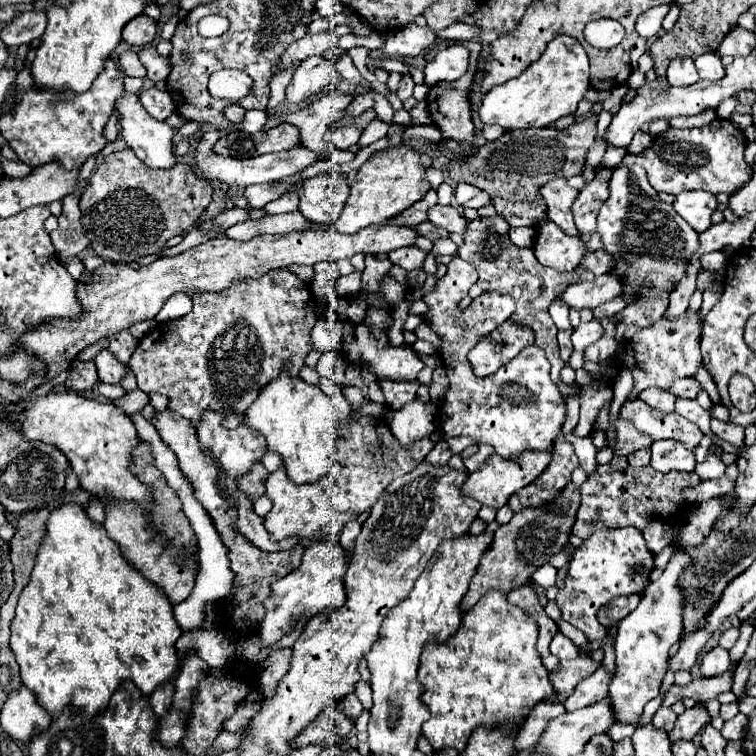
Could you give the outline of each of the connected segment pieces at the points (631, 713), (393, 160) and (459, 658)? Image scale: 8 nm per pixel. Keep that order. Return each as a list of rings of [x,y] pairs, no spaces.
[[[677,549],[669,559],[663,575],[647,585],[639,607],[631,611],[623,621],[619,621],[615,639],[617,675],[609,685],[609,699],[619,723],[635,723],[643,713],[645,703],[659,693],[659,685],[669,661],[667,651],[671,645],[679,643],[683,633],[683,609],[687,597],[681,591],[679,577],[691,565],[693,559],[687,555],[687,549]]]
[[[409,145],[389,147],[385,151],[379,151],[359,167],[355,179],[351,181],[349,199],[335,227],[339,233],[353,235],[363,227],[387,223],[393,217],[397,217],[401,211],[409,209],[413,203],[421,201],[427,191],[429,191],[429,181],[425,177],[425,169],[419,161],[419,155],[413,151],[413,147]]]
[[[489,591],[461,621],[457,633],[445,643],[427,643],[423,663],[419,667],[419,683],[423,685],[421,701],[427,705],[431,719],[423,723],[423,735],[435,747],[467,747],[475,727],[499,727],[509,737],[515,737],[523,727],[533,705],[553,693],[551,673],[541,663],[535,649],[539,625],[519,607],[511,605],[499,591]]]

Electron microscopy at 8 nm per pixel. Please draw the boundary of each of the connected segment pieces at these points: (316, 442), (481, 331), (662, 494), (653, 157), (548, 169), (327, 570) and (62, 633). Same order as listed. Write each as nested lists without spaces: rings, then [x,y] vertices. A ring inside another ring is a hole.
[[[287,371],[279,379],[271,381],[255,399],[245,413],[247,425],[265,437],[269,451],[279,453],[287,475],[293,483],[317,483],[329,475],[335,463],[335,441],[337,441],[337,409],[329,397],[313,385],[303,383],[299,377],[291,379]]]
[[[455,255],[447,265],[447,275],[437,281],[435,291],[423,295],[423,301],[431,307],[425,321],[429,321],[431,329],[443,339],[441,357],[449,377],[449,391],[439,407],[441,431],[445,435],[467,435],[477,445],[491,445],[495,453],[505,459],[517,459],[527,451],[549,451],[567,419],[567,401],[549,377],[549,361],[543,349],[531,345],[493,375],[477,377],[473,373],[467,359],[469,351],[515,311],[511,295],[499,291],[483,293],[477,301],[471,301],[465,311],[459,311],[457,303],[467,295],[473,283],[477,283],[477,271],[471,263]]]
[[[651,465],[647,467],[625,467],[619,471],[613,471],[609,475],[593,473],[583,485],[581,485],[581,505],[577,511],[577,521],[573,525],[573,533],[587,539],[591,533],[603,529],[603,527],[637,527],[645,529],[647,515],[669,519],[669,515],[675,515],[677,511],[683,511],[681,505],[681,489],[693,487],[699,483],[699,477],[695,473],[681,473],[681,471],[669,471],[659,473]]]
[[[715,119],[699,129],[667,129],[657,137],[657,141],[641,155],[627,153],[621,165],[639,163],[647,171],[647,177],[655,191],[685,191],[685,189],[703,189],[713,195],[735,193],[743,187],[751,175],[753,167],[745,161],[747,139],[743,131],[729,119]]]
[[[591,115],[567,129],[545,127],[543,131],[509,131],[501,139],[473,149],[467,157],[453,159],[449,177],[455,183],[469,183],[491,195],[497,213],[511,227],[531,227],[545,217],[539,187],[557,177],[581,173],[581,157],[597,137],[597,117]]]
[[[317,541],[311,543],[305,553],[301,565],[289,573],[287,577],[279,579],[273,585],[271,597],[265,599],[265,617],[259,627],[261,649],[269,649],[281,637],[293,633],[299,623],[309,621],[313,615],[319,615],[327,609],[343,607],[345,591],[343,591],[343,575],[345,575],[345,551],[337,541]]]
[[[67,503],[67,505],[61,505],[59,509],[55,509],[47,521],[47,537],[43,541],[43,547],[39,549],[37,553],[37,561],[35,561],[35,567],[33,567],[33,573],[31,573],[31,581],[27,583],[27,587],[21,591],[19,595],[19,603],[17,603],[17,613],[15,613],[15,619],[11,623],[11,651],[15,653],[15,659],[19,663],[19,669],[21,669],[21,679],[23,679],[23,685],[33,691],[37,703],[53,717],[57,719],[57,715],[63,713],[63,709],[67,707],[73,707],[73,713],[85,717],[85,719],[91,719],[95,715],[99,715],[103,709],[107,709],[109,705],[109,699],[111,695],[117,691],[119,687],[119,681],[133,681],[137,685],[137,689],[143,693],[143,695],[151,695],[157,687],[169,683],[173,679],[173,675],[177,673],[177,667],[179,667],[179,655],[177,655],[177,639],[181,637],[181,627],[177,625],[175,617],[173,617],[173,605],[169,603],[169,599],[165,597],[165,593],[157,587],[157,585],[151,585],[137,569],[133,569],[123,557],[121,557],[121,551],[119,551],[119,545],[115,541],[109,539],[107,531],[101,527],[101,525],[95,525],[87,513],[83,511],[81,505],[77,503]]]

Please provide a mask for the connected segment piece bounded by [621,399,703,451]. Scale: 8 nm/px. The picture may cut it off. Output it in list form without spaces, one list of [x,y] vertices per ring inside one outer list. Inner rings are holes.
[[[641,399],[625,401],[621,407],[621,419],[633,423],[635,429],[643,431],[643,435],[647,435],[651,441],[675,439],[683,443],[689,451],[695,451],[703,437],[701,429],[679,413],[661,413],[659,409],[649,407]]]

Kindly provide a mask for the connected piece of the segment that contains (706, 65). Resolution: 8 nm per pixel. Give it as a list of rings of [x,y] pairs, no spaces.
[[[707,53],[707,55],[697,57],[695,65],[697,65],[697,71],[699,71],[701,79],[717,81],[717,79],[721,79],[725,75],[725,69],[721,65],[721,57],[717,53]]]

